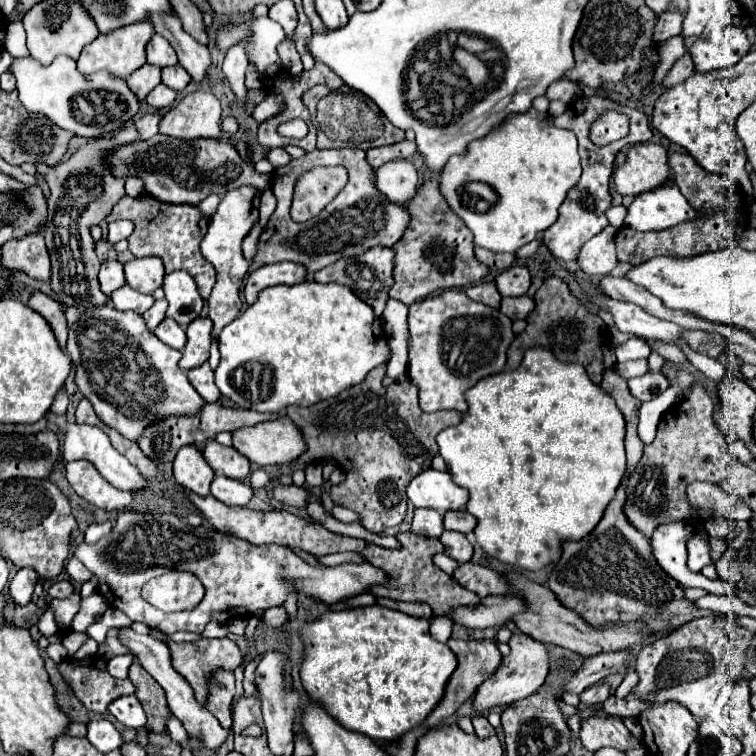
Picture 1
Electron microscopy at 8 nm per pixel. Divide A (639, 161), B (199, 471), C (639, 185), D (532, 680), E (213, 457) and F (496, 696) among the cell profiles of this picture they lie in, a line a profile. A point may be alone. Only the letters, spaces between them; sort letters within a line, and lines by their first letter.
A C
B
D F
E

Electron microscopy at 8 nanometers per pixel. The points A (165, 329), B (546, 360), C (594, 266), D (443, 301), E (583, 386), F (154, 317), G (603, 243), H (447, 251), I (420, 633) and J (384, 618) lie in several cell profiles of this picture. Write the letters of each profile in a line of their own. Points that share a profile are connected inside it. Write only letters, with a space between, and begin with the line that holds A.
A
B E
C G
D
F
H
I J

